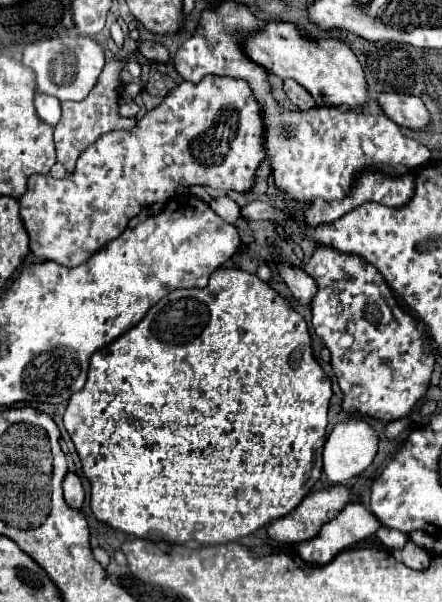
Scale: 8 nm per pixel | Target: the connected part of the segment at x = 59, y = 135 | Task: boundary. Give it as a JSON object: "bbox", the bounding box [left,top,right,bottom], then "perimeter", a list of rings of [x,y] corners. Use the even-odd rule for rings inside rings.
{"bbox":[55,52,137,172],"perimeter":[[[113,52],[113,60],[105,64],[95,88],[89,92],[89,96],[81,102],[63,102],[63,116],[59,120],[59,124],[55,126],[55,150],[57,150],[57,162],[61,162],[67,172],[71,172],[75,168],[75,162],[79,158],[79,154],[93,144],[101,134],[111,132],[111,130],[121,130],[127,128],[131,130],[137,120],[135,118],[123,118],[119,116],[119,84],[121,84],[121,70],[123,64],[117,60],[117,52]]]}

